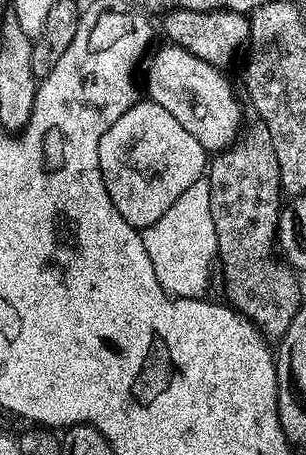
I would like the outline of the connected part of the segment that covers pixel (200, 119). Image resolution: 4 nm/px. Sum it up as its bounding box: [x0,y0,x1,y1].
[145,43,242,151]

